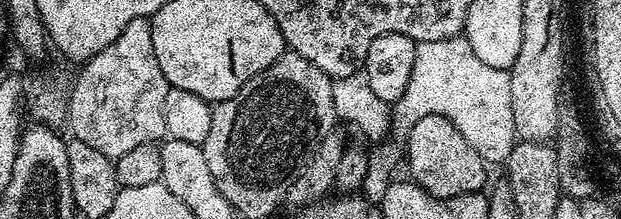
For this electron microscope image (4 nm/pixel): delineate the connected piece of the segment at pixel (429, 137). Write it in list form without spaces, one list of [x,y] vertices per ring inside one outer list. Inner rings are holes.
[[[427,115],[423,119],[419,119],[409,129],[404,141],[405,157],[409,160],[408,176],[416,181],[422,189],[428,191],[431,196],[454,197],[455,195],[463,195],[464,193],[475,193],[486,188],[486,162],[481,160],[480,155],[471,147],[471,143],[467,143],[467,139],[463,139],[463,135],[459,135],[457,128],[443,115]]]

